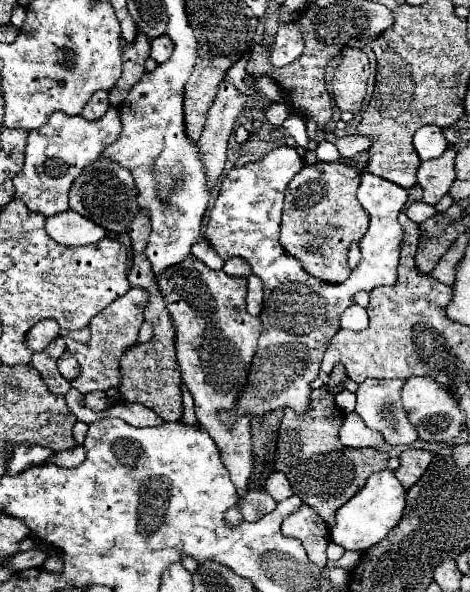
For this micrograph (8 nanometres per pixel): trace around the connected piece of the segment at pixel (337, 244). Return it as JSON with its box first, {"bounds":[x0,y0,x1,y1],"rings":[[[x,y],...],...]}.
{"bounds":[281,163,369,283],"rings":[[[305,163],[285,189],[281,221],[283,249],[301,261],[307,273],[327,283],[341,283],[349,277],[347,251],[353,241],[361,241],[369,227],[369,215],[355,197],[361,175],[343,163]]]}

